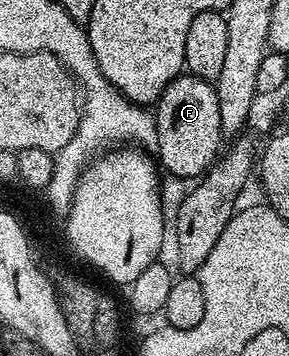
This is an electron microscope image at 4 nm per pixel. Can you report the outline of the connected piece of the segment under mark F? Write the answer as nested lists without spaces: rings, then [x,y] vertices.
[[[189,73],[177,75],[159,97],[153,108],[158,130],[157,158],[170,175],[178,179],[197,180],[209,171],[224,147],[220,127],[220,108],[215,84]]]

